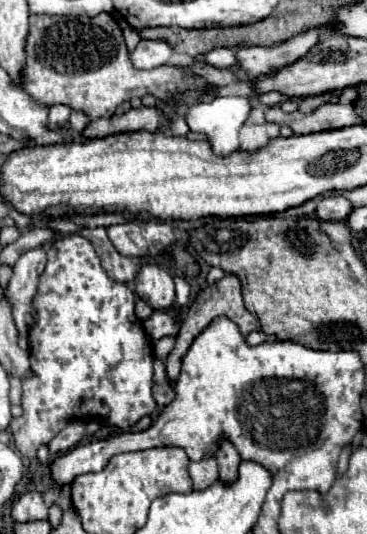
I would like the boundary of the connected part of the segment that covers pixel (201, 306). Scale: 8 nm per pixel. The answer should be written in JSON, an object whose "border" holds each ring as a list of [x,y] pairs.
{"border":[[[225,274],[219,282],[215,282],[215,284],[209,284],[207,288],[203,288],[199,294],[197,294],[197,298],[195,298],[195,302],[189,306],[189,312],[187,312],[187,318],[183,320],[183,324],[181,324],[181,328],[179,328],[179,334],[177,334],[177,344],[175,344],[175,348],[169,352],[169,356],[167,356],[167,360],[165,360],[165,366],[167,366],[167,376],[169,376],[169,380],[171,382],[175,382],[177,380],[177,376],[179,376],[179,370],[181,370],[181,360],[183,360],[183,356],[187,354],[187,350],[189,350],[189,346],[191,346],[191,342],[195,340],[195,336],[213,320],[213,318],[217,318],[217,316],[227,316],[227,318],[231,318],[231,320],[235,320],[237,324],[239,324],[239,328],[241,328],[241,332],[243,332],[243,336],[247,336],[249,332],[253,332],[253,330],[257,330],[259,328],[259,320],[245,308],[245,304],[243,304],[243,288],[241,288],[241,278],[239,276],[235,276],[235,274]]]}

